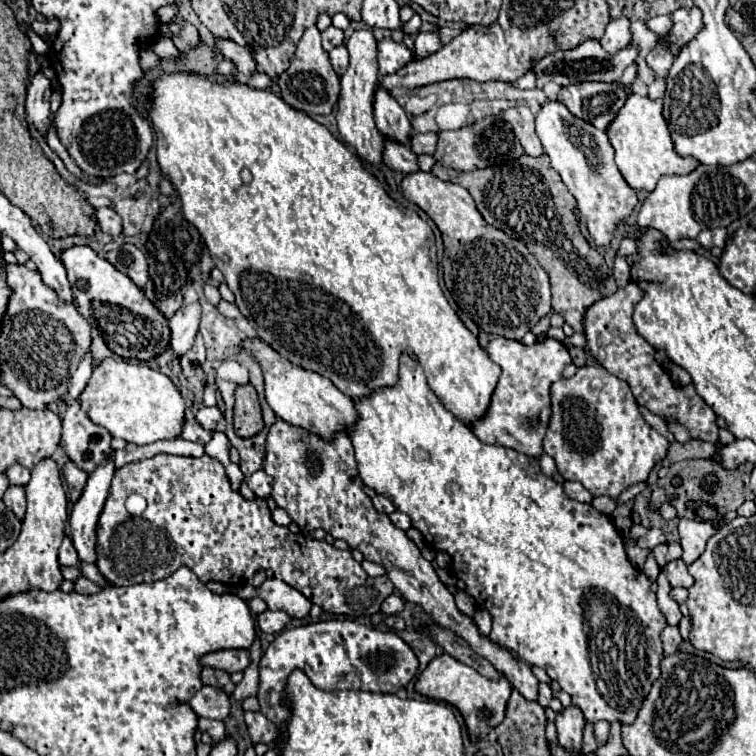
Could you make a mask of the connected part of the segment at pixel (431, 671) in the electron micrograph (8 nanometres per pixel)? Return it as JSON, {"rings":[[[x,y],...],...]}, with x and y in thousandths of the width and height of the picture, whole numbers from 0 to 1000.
{"rings":[[[585,865],[585,868],[577,868],[566,878],[566,884],[558,889],[558,894],[550,902],[550,915],[563,923],[587,926],[603,934],[619,960],[622,976],[635,979],[640,974],[640,966],[651,966],[667,952],[669,931],[677,918],[677,905],[667,892],[659,899],[648,899],[648,897],[640,897],[627,884],[619,884],[616,878],[601,873],[598,868]]]}

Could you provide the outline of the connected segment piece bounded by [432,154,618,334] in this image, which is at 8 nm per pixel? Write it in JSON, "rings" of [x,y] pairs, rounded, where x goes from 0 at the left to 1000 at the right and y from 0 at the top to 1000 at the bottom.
{"rings":[[[693,204],[683,214],[624,228],[598,225],[577,214],[571,220],[571,230],[582,238],[616,249],[627,259],[635,283],[648,299],[664,304],[677,299],[680,312],[688,312],[728,365],[733,413],[738,413],[759,434],[759,439],[772,442],[775,410],[786,399],[810,392],[817,384],[817,376],[799,341],[767,310],[765,291],[757,283],[759,262],[749,254],[749,246],[728,220],[725,206],[717,204],[704,209]]]}

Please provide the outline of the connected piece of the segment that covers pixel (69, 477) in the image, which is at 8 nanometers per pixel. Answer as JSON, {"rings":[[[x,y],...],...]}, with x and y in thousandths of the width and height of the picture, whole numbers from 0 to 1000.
{"rings":[[[90,608],[90,611],[82,616],[82,627],[85,627],[85,635],[87,635],[87,640],[90,640],[93,661],[101,664],[101,661],[106,659],[106,653],[108,653],[108,646],[111,646],[114,635],[116,635],[116,627],[114,627],[108,619],[103,619],[95,608]]]}

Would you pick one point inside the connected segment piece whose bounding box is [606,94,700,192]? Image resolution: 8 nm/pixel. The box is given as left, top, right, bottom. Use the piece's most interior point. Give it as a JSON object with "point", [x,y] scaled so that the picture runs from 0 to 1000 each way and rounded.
{"point":[852,196]}

